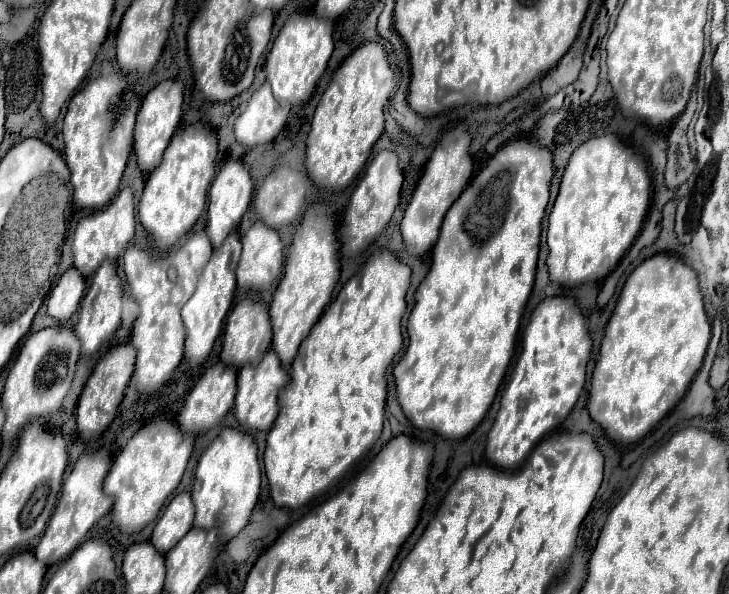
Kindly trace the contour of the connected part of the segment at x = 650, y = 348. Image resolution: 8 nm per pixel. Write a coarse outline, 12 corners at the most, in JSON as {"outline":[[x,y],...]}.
{"outline":[[655,254],[625,280],[591,418],[641,440],[683,398],[711,324],[695,270]]}

